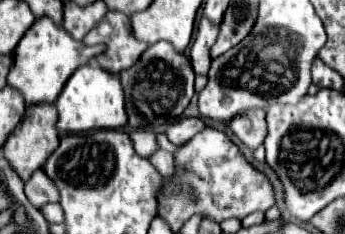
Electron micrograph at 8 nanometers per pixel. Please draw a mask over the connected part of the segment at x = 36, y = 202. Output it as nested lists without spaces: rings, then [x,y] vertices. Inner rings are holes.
[[[35,171],[33,177],[25,183],[25,195],[29,199],[29,203],[37,209],[41,209],[47,203],[57,203],[59,201],[59,193],[57,187],[53,185],[53,181],[47,177],[45,171]]]

